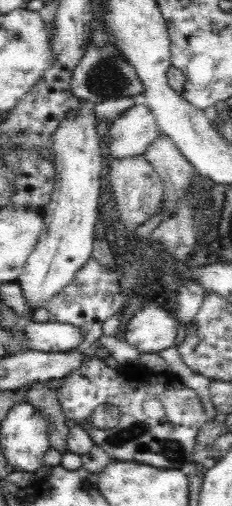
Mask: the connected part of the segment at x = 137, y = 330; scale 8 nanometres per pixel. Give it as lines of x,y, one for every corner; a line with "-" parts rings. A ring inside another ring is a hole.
151,305
141,309
129,321
123,337
126,343
141,354
157,354
174,347
178,325
178,321
175,321
167,311

